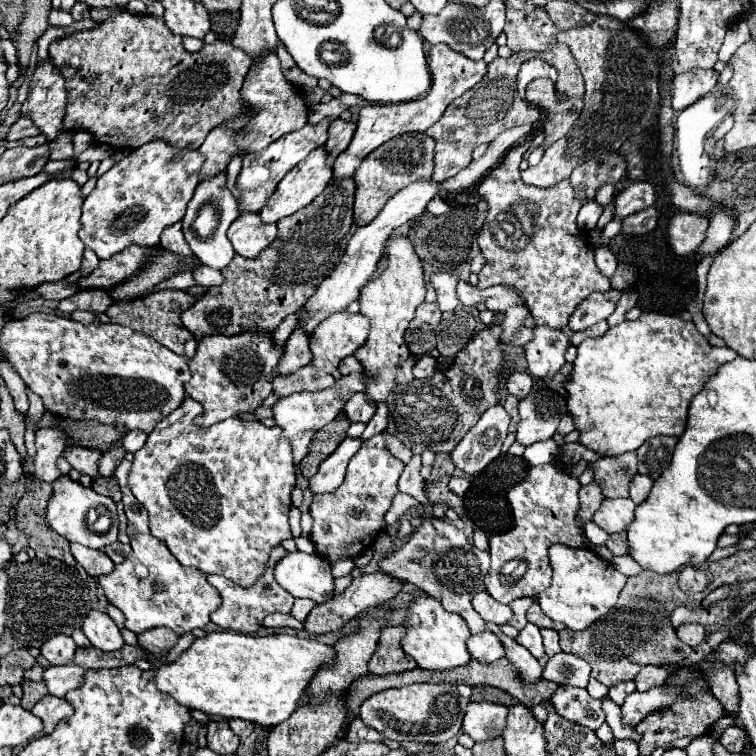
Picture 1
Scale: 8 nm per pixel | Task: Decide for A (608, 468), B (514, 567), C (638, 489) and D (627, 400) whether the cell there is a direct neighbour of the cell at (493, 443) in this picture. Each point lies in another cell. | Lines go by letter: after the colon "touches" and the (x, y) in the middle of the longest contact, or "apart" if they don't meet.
A: apart
B: touches (487, 466)
C: apart
D: apart

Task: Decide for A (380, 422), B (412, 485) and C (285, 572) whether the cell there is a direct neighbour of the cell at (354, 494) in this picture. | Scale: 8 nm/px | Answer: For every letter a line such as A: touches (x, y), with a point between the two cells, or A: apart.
A: touches (371, 436)
B: touches (399, 478)
C: touches (324, 557)

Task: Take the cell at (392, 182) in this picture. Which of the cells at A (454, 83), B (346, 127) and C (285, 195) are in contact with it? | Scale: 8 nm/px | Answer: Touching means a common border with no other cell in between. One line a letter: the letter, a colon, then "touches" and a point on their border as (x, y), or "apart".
A: touches (364, 159)
B: apart
C: apart

